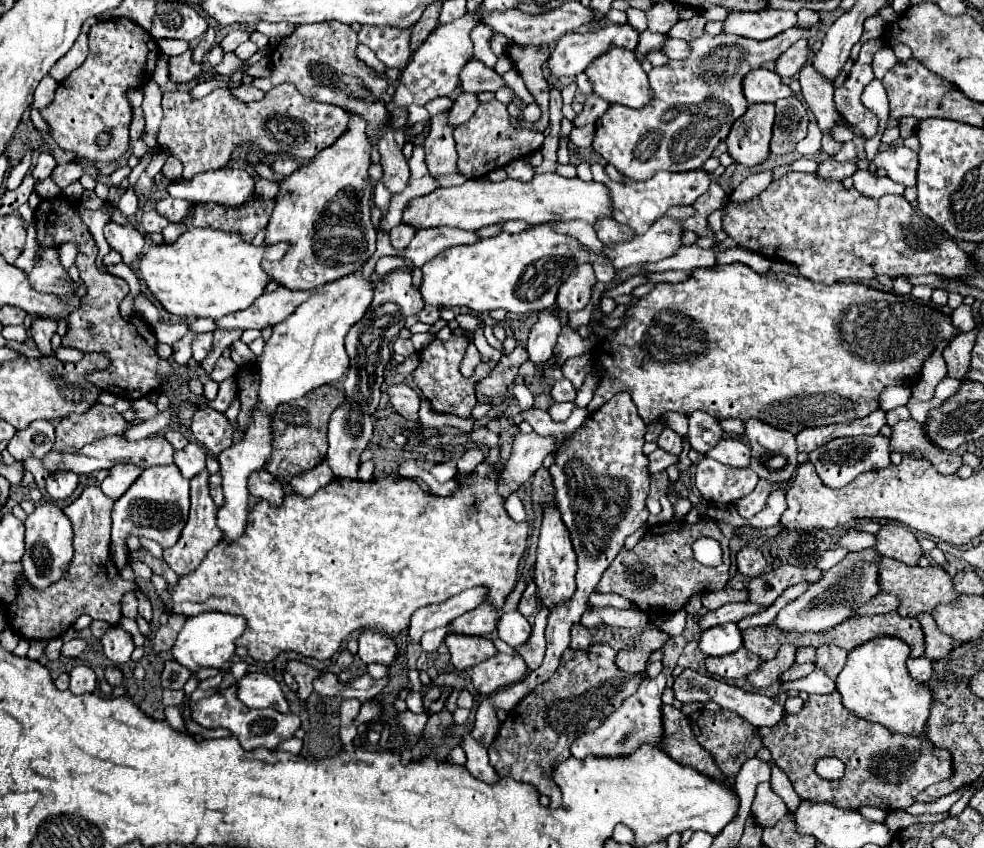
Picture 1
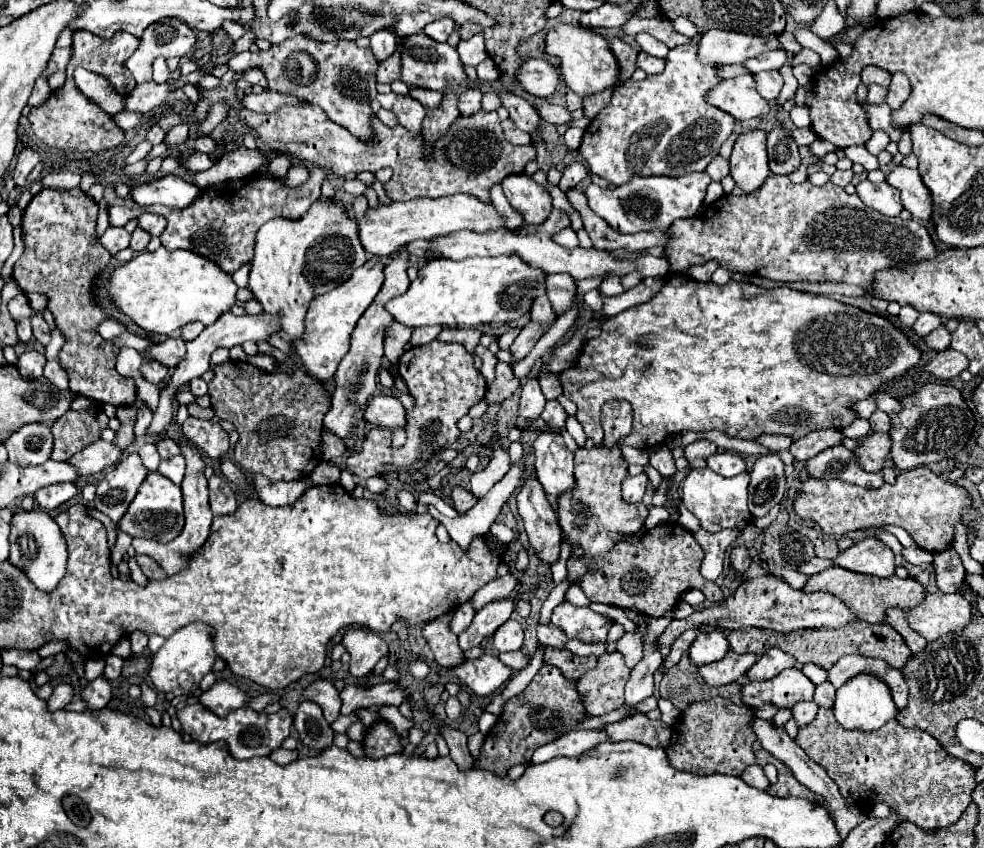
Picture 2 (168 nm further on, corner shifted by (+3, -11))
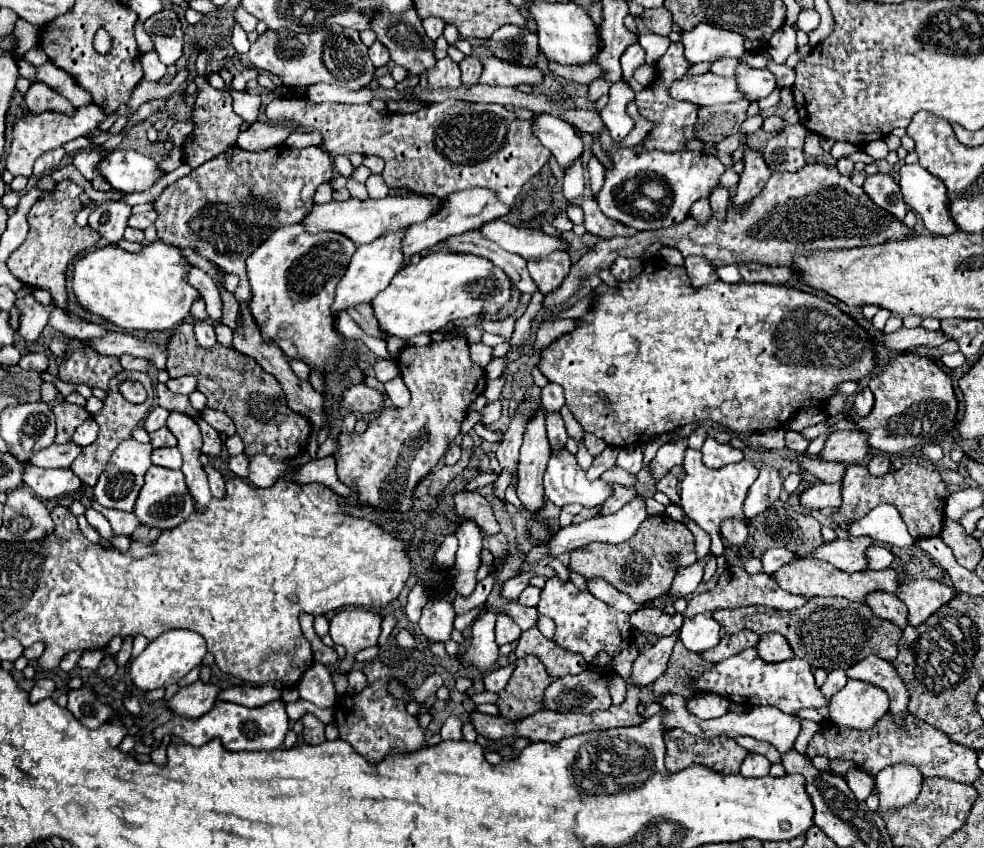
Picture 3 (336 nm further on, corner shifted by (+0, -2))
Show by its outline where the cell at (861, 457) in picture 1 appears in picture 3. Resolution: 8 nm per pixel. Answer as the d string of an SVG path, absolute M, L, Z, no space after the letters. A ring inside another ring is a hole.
M876 454L870 464L868 464L868 470L872 476L882 476L890 470L890 458L888 456L882 456L882 454Z

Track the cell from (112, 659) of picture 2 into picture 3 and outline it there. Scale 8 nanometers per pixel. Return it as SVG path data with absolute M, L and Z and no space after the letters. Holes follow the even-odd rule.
M103 649L87 650L83 653L79 660L77 667L79 669L93 669L96 670L101 665L102 660L106 657Z

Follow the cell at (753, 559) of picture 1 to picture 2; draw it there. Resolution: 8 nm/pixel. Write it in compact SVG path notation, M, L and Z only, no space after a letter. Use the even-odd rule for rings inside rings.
M737 545L737 547L733 547L729 557L731 557L731 565L733 565L739 573L745 573L745 571L747 571L751 559L749 559L749 549L747 549L745 545Z

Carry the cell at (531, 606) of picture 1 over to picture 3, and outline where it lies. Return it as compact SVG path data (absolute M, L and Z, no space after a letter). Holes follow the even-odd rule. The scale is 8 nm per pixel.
M528 586L528 588L520 594L518 602L524 604L524 606L538 606L538 598L540 598L540 588Z

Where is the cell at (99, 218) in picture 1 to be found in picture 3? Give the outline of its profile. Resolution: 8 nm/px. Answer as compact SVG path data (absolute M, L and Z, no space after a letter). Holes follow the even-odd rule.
M230 146L224 154L166 186L162 194L154 202L150 202L160 214L156 220L158 238L180 248L192 248L200 256L218 264L224 272L234 272L240 278L246 278L246 258L268 238L274 228L278 228L278 224L302 222L306 214L310 214L310 210L314 208L312 196L316 188L324 180L332 180L332 176L332 160L320 146L308 146L302 150L278 146L264 152L244 152L238 146Z

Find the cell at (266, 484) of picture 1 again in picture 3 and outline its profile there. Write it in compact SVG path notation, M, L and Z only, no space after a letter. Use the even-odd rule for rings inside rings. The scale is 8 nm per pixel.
M202 418L198 420L198 426L200 426L202 438L204 438L202 452L208 454L208 456L214 456L214 458L220 458L222 456L222 450L224 450L224 442L218 440L218 432L212 426L208 426Z

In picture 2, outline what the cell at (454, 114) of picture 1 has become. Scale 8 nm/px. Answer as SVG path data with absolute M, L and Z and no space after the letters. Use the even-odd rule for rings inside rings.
M469 87L459 93L459 111L463 115L473 115L481 109L481 91L477 87Z

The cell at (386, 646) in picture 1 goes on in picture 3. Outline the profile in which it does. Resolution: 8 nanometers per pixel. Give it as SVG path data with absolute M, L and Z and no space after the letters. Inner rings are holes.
M340 610L330 620L330 636L334 644L342 644L346 648L346 656L336 668L338 672L348 674L356 662L356 654L364 648L376 646L380 636L380 614L370 610Z

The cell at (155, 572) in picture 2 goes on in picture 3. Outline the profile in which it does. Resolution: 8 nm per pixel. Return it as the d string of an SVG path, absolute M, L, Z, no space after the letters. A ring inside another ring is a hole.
M140 526L138 532L132 536L132 540L138 540L138 542L142 542L142 544L152 546L152 542L156 542L158 536L160 536L158 530L154 530L154 528L146 528L146 526Z

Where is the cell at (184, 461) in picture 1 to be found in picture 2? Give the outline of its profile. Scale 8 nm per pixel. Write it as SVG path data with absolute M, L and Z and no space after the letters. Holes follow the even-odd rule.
M175 455L171 459L165 459L159 463L159 469L157 473L165 475L167 479L171 479L173 483L181 483L183 481L183 475L185 475L185 459L181 455Z

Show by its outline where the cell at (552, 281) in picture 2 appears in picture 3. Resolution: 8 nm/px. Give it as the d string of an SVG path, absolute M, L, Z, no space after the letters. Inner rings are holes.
M554 252L546 258L540 258L538 262L528 262L530 276L534 278L542 294L556 290L570 272L570 266L572 262L566 252Z

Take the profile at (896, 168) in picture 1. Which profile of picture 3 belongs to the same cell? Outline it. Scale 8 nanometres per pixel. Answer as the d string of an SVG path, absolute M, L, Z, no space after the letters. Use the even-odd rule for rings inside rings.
M904 164L900 168L900 190L904 202L922 216L924 226L932 234L948 236L958 228L950 220L946 186L920 164Z

